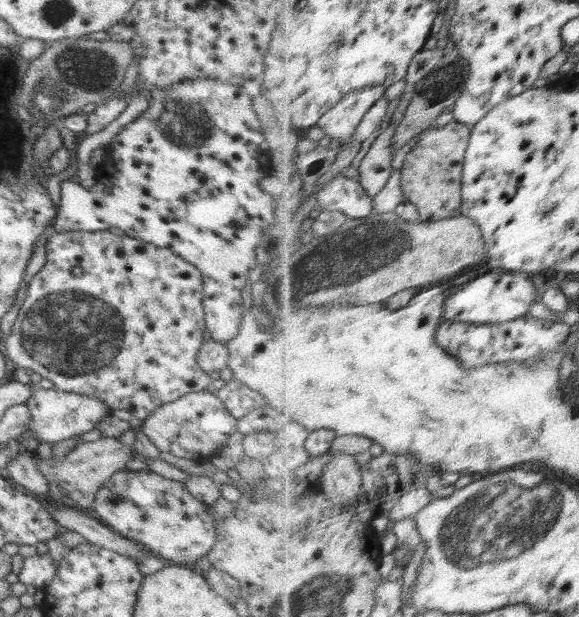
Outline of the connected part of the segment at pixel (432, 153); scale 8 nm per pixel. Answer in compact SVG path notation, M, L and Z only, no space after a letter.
M454 119L445 127L429 125L407 155L402 186L408 201L418 207L423 222L463 216L464 171L467 150L474 130Z

